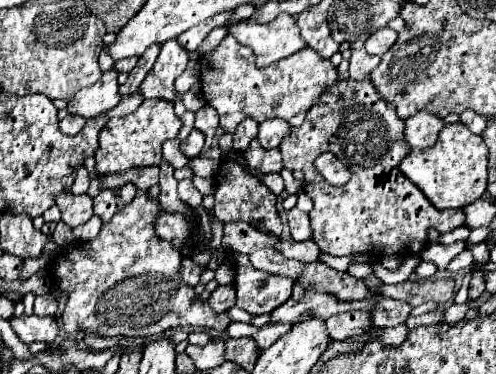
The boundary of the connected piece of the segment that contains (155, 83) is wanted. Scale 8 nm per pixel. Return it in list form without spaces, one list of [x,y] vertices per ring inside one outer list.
[[[169,40],[161,46],[159,58],[155,62],[155,66],[151,68],[151,72],[147,74],[147,78],[143,80],[143,84],[139,86],[139,92],[143,98],[163,98],[163,100],[171,100],[175,102],[177,94],[175,94],[175,78],[183,74],[185,66],[187,66],[187,50],[179,48],[177,40]]]

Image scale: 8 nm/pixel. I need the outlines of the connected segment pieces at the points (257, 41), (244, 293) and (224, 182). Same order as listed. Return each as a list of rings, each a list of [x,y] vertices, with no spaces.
[[[279,14],[269,24],[237,22],[233,28],[229,26],[229,34],[235,36],[239,44],[253,48],[257,66],[287,58],[305,46],[299,26],[291,14]]]
[[[235,254],[235,288],[237,288],[237,306],[247,310],[253,316],[273,312],[277,306],[285,304],[291,298],[293,280],[287,276],[275,276],[261,272],[251,266],[247,258]]]
[[[221,162],[221,168],[215,176],[217,188],[215,188],[215,216],[221,222],[249,222],[255,230],[267,234],[267,236],[281,236],[281,218],[275,208],[275,194],[259,182],[257,176],[251,176],[243,170],[241,164],[237,162]]]

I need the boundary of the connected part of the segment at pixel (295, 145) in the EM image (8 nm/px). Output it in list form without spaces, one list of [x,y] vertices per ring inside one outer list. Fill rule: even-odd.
[[[339,80],[333,86],[325,88],[319,100],[309,108],[305,122],[299,128],[291,128],[291,132],[281,140],[279,150],[282,154],[283,167],[291,171],[305,172],[303,190],[313,200],[311,228],[315,244],[333,256],[349,256],[349,254],[375,254],[375,256],[399,256],[407,258],[411,254],[419,254],[427,244],[427,230],[435,228],[437,232],[451,232],[465,222],[461,208],[455,210],[437,210],[423,196],[423,192],[403,176],[399,170],[399,162],[411,152],[405,136],[405,122],[397,116],[395,106],[385,102],[383,96],[375,90],[371,80]],[[321,152],[339,152],[339,160],[353,172],[351,180],[339,188],[331,188],[325,184],[325,178],[313,166],[315,158]]]

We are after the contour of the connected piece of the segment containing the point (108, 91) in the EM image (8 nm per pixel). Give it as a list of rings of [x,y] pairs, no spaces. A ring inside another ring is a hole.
[[[109,70],[101,76],[99,82],[95,82],[91,88],[79,90],[67,104],[67,110],[71,114],[83,116],[83,118],[95,118],[97,114],[109,112],[119,104],[119,84],[117,84],[117,72]]]

